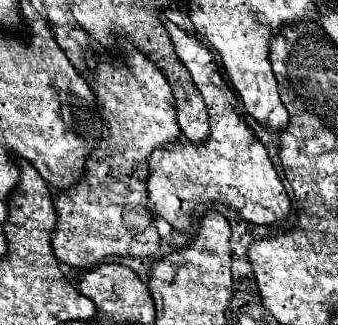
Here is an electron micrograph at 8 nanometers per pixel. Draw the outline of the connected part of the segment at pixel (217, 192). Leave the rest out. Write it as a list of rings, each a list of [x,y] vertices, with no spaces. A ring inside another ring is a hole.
[[[163,18],[167,32],[173,40],[175,52],[187,66],[193,82],[201,90],[207,112],[211,136],[203,146],[177,142],[175,146],[163,146],[155,150],[149,158],[151,176],[147,182],[151,208],[157,216],[163,216],[171,226],[191,226],[197,206],[217,202],[235,210],[243,220],[255,226],[271,226],[277,220],[289,216],[291,200],[267,156],[267,148],[257,140],[253,130],[247,126],[243,116],[235,110],[241,108],[227,82],[219,74],[217,62],[207,46],[197,38],[187,36],[173,22]]]

